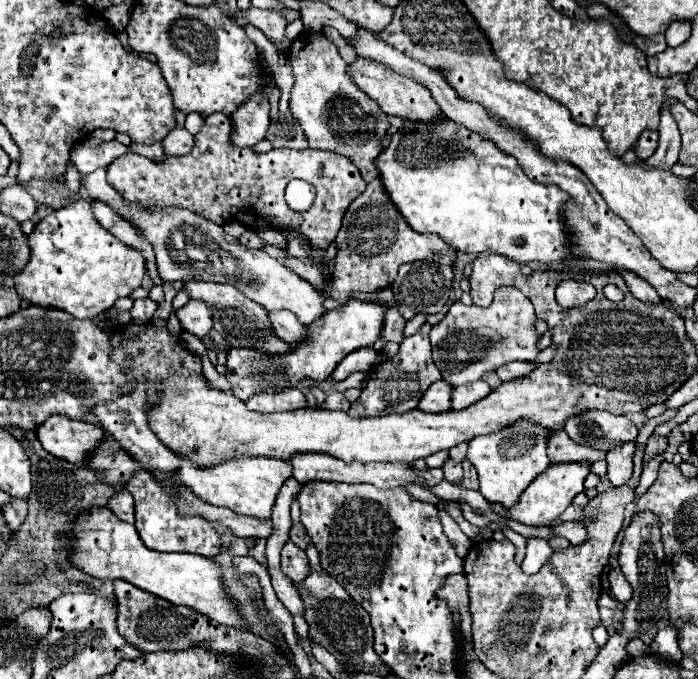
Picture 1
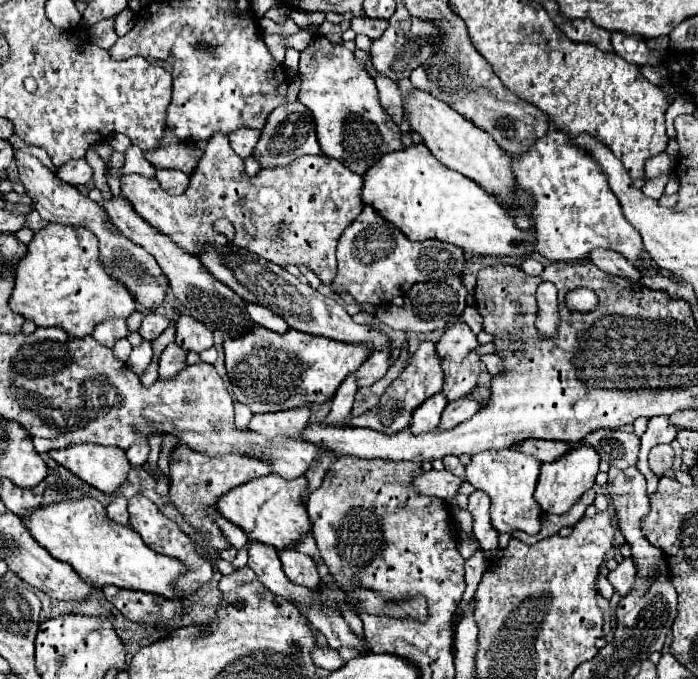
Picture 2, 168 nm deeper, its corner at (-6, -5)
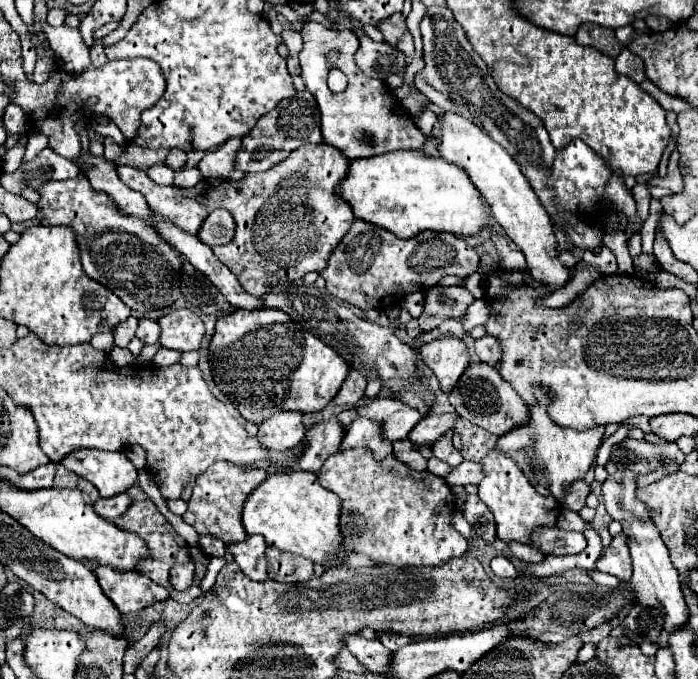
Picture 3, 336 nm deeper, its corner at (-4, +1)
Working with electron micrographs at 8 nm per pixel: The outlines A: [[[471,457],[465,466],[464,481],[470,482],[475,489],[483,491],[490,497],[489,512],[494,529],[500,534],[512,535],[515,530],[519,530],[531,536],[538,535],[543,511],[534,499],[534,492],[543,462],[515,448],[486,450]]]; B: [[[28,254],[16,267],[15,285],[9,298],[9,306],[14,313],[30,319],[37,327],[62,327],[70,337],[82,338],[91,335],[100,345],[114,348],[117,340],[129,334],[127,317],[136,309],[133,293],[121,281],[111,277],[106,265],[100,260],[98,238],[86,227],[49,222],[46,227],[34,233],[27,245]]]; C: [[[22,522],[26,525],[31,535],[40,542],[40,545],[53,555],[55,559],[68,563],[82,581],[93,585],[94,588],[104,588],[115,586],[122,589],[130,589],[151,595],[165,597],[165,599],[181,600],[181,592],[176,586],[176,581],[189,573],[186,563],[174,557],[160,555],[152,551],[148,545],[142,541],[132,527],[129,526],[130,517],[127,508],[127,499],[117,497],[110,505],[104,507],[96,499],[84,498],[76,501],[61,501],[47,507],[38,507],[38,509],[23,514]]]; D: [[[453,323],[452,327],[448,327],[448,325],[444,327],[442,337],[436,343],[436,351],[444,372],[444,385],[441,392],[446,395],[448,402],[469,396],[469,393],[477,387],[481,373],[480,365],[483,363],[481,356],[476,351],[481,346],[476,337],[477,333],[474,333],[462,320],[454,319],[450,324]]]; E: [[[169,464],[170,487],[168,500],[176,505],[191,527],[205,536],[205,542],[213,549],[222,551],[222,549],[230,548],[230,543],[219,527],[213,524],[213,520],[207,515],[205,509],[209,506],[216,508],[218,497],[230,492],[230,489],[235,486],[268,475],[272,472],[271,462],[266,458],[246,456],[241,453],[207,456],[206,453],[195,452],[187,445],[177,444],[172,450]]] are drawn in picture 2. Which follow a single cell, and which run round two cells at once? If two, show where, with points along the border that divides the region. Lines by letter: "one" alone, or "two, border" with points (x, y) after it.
A: one
B: two, border (125, 319), (111, 317), (101, 320), (93, 328), (92, 333)
C: two, border (105, 507), (106, 514), (112, 520), (128, 526)
D: one
E: one

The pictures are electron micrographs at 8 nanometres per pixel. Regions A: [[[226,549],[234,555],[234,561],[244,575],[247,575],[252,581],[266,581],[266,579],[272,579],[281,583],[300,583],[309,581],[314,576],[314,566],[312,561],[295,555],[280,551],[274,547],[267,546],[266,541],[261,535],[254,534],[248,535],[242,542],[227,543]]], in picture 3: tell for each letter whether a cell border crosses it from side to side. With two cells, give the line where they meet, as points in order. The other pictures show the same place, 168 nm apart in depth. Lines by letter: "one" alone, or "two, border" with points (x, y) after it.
A: two, border (267, 546), (264, 554), (267, 561), (268, 577)

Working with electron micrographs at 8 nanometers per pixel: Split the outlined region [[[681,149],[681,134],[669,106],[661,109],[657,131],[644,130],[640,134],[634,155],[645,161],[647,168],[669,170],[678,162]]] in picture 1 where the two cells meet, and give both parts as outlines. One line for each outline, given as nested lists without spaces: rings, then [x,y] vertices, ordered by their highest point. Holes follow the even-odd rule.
[[[669,106],[661,109],[661,120],[657,131],[659,134],[658,148],[650,158],[645,160],[645,164],[647,168],[670,171],[679,159],[681,134]]]
[[[644,130],[642,134],[640,134],[635,147],[634,147],[634,155],[637,156],[642,161],[650,158],[654,152],[656,152],[659,143],[659,134],[658,131],[652,130]]]

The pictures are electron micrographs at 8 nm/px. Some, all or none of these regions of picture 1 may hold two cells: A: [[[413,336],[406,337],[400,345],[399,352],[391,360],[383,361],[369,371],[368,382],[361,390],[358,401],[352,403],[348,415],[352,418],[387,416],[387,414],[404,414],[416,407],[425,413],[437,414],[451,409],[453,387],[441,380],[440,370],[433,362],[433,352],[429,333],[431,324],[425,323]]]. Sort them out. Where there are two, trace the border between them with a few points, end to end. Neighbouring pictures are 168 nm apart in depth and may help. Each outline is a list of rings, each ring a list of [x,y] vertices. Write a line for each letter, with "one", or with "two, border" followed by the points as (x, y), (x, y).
A: two, border (440, 379), (423, 393), (417, 406)

